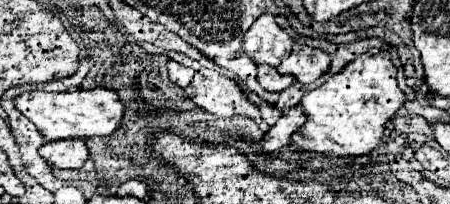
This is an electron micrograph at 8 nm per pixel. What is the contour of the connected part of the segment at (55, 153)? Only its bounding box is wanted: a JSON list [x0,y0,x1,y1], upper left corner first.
[38,140,88,168]

